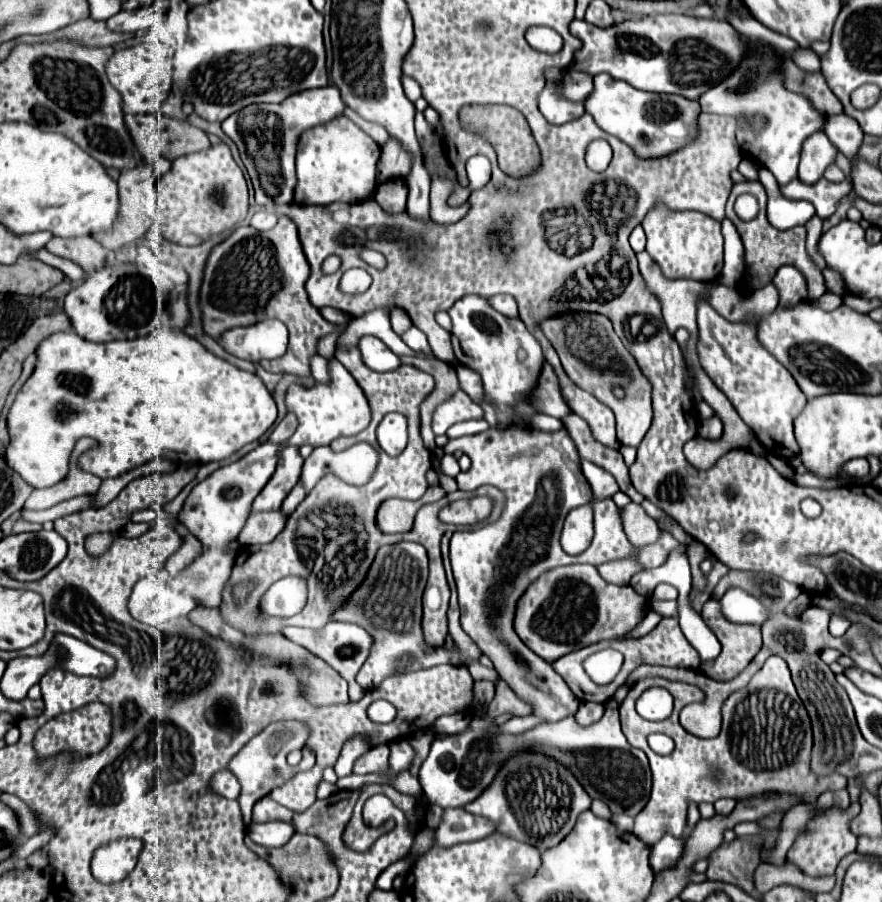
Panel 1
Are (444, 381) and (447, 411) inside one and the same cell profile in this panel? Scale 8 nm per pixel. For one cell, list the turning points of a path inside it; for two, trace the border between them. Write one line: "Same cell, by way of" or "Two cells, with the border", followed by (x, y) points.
Two cells, with the border (436, 436), (432, 430), (432, 412), (441, 403), (443, 403), (444, 400), (447, 400), (448, 396), (453, 396), (458, 390), (460, 390)

